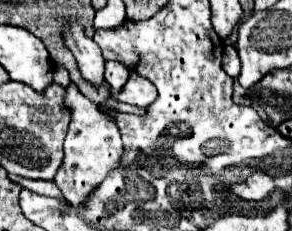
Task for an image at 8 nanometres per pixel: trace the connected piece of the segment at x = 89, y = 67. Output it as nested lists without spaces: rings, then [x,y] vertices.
[[[72,24],[66,28],[64,40],[78,62],[82,78],[86,82],[90,82],[94,88],[102,88],[102,84],[106,82],[104,80],[104,64],[106,62],[102,58],[100,48],[96,46],[96,42],[92,38],[86,38],[82,32],[82,26],[78,26],[78,24]]]

